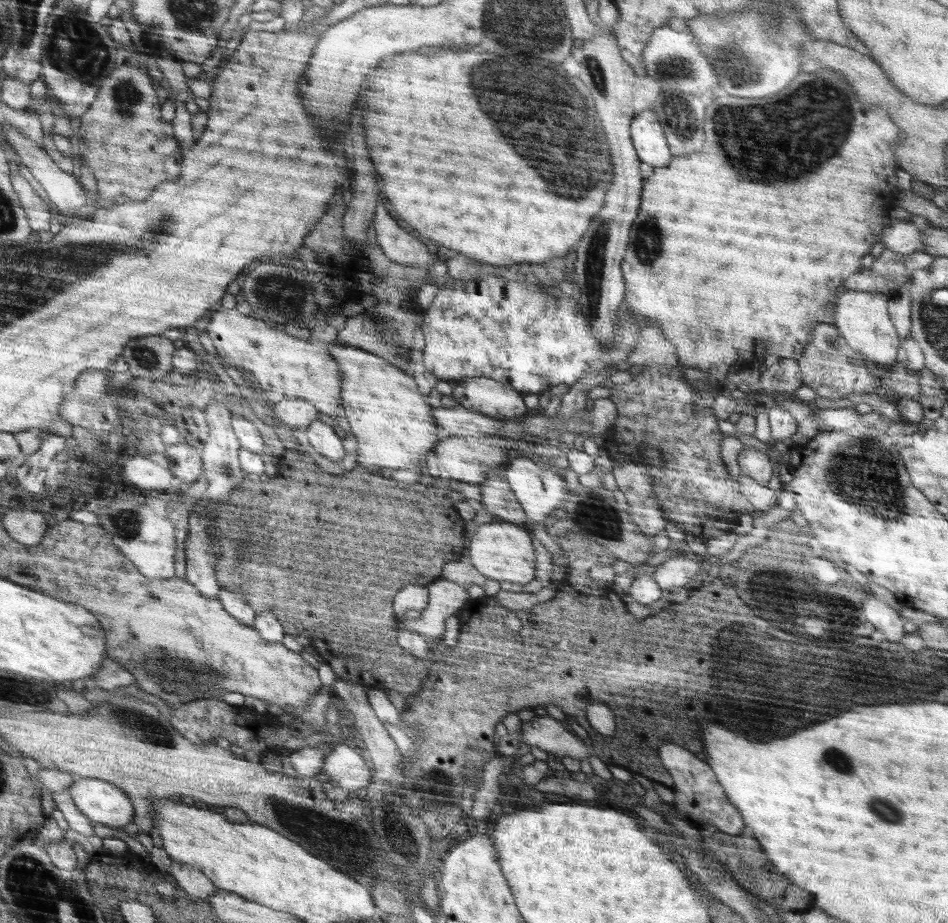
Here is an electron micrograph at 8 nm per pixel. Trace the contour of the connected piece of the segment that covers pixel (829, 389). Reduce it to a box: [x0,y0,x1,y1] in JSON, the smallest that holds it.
[797,322,876,400]

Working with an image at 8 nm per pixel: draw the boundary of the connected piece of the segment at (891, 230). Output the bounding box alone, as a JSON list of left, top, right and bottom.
[879,218,925,254]

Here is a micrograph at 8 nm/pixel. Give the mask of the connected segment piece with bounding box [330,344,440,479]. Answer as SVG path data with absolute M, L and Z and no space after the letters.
M336 344L330 356L338 362L343 376L340 396L351 433L356 438L354 454L360 467L370 468L370 472L382 468L381 475L392 479L390 468L418 466L418 460L433 451L440 437L437 424L430 416L430 406L418 394L416 382L389 361L354 345Z

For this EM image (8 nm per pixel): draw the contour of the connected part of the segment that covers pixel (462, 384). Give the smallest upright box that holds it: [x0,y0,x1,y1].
[451,377,528,422]

